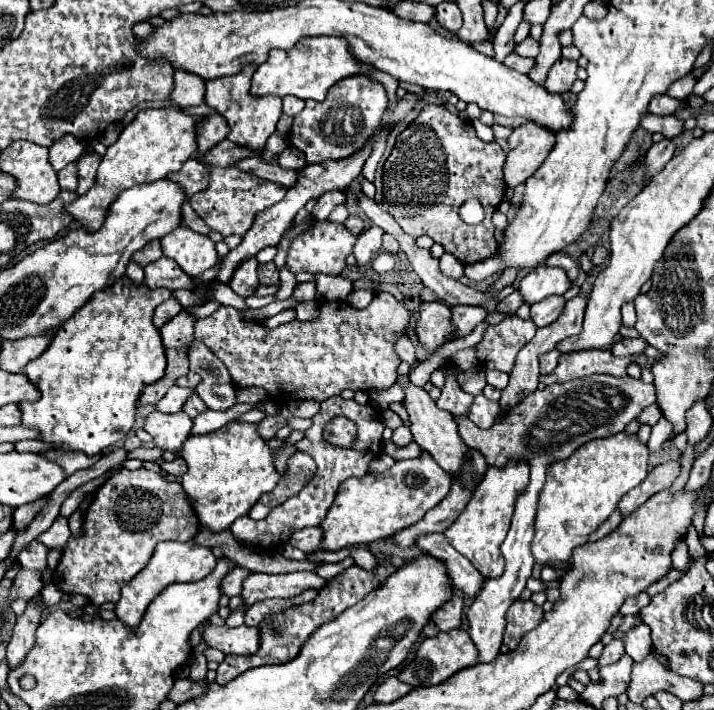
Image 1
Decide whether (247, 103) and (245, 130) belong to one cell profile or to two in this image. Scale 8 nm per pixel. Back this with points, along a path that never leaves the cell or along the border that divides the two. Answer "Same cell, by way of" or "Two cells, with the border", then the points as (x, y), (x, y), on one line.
Same cell, by way of (244, 117)

